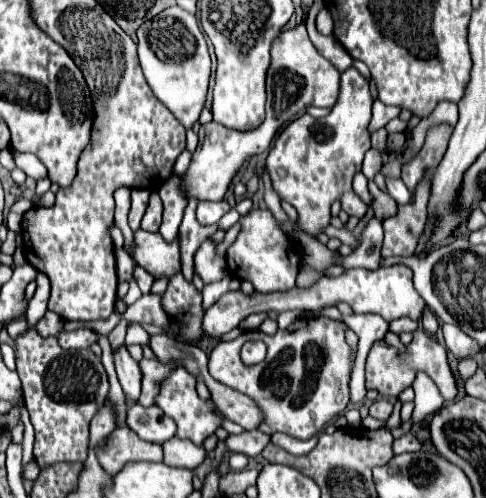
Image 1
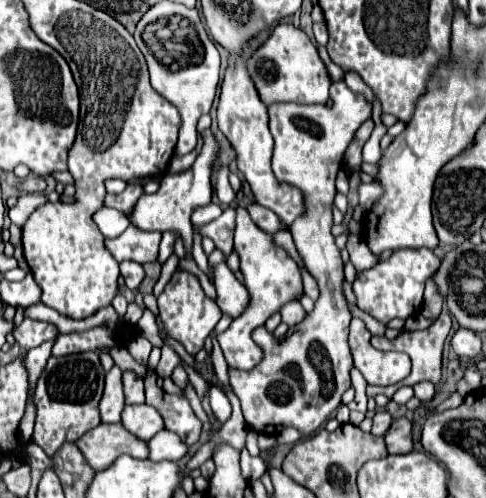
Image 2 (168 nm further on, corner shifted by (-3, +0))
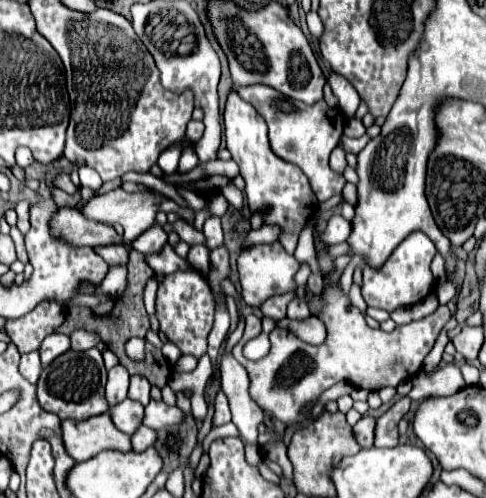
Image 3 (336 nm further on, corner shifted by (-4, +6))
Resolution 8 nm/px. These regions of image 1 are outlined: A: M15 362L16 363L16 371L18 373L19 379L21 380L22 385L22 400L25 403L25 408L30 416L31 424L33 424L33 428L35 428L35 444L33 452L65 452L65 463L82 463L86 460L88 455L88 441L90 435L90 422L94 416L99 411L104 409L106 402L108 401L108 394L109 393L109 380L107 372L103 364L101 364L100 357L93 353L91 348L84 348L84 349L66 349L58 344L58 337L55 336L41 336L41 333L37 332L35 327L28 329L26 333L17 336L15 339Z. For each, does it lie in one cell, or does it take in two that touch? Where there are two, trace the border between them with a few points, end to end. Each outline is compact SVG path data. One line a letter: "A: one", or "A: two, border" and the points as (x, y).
A: one

